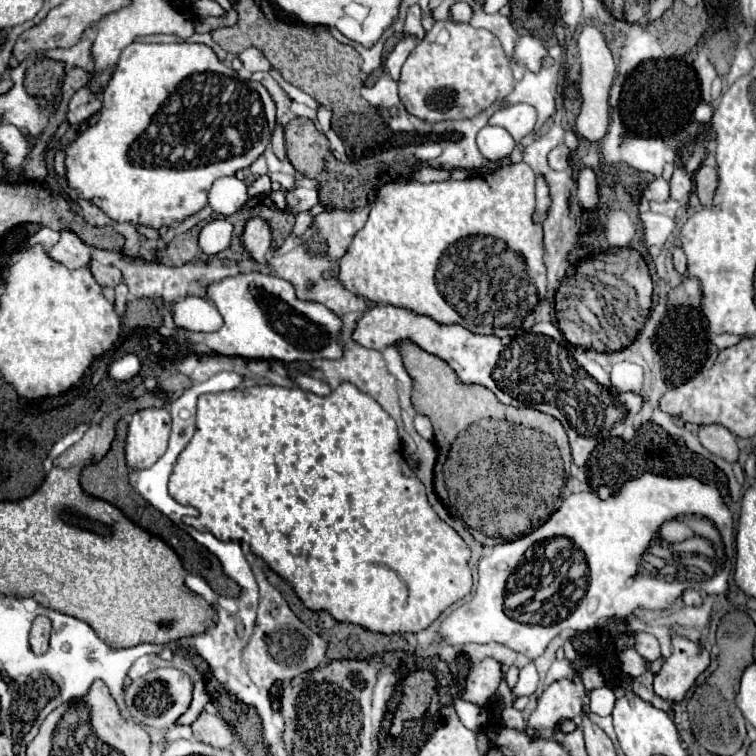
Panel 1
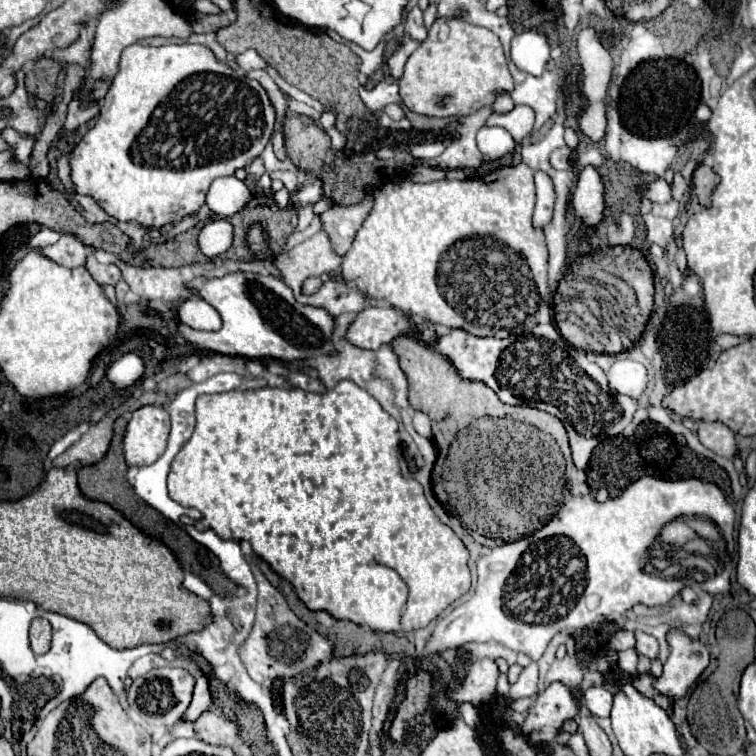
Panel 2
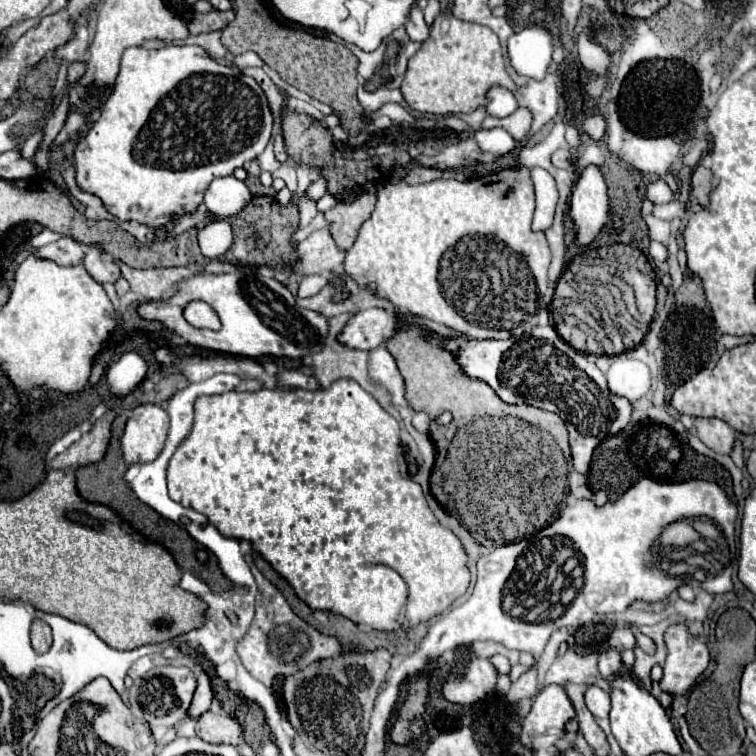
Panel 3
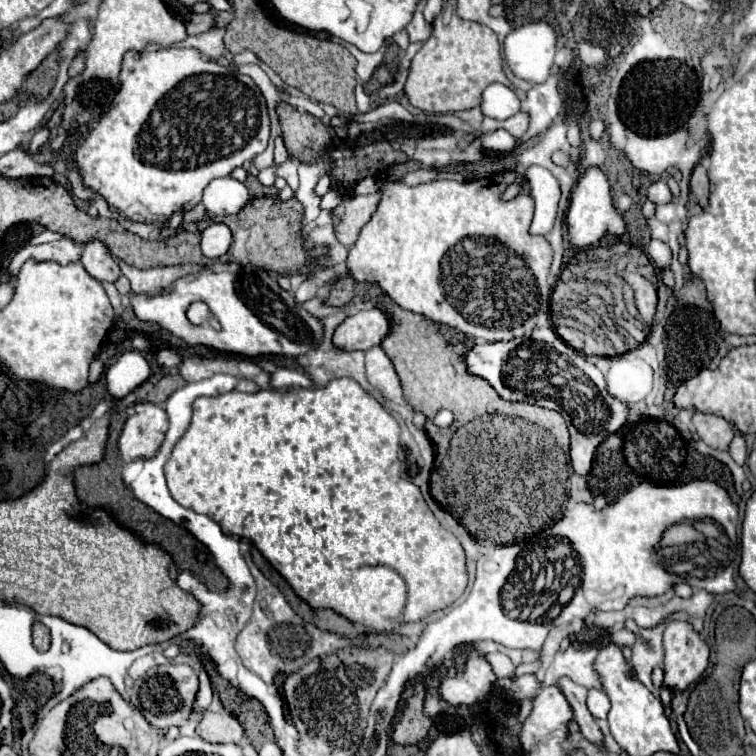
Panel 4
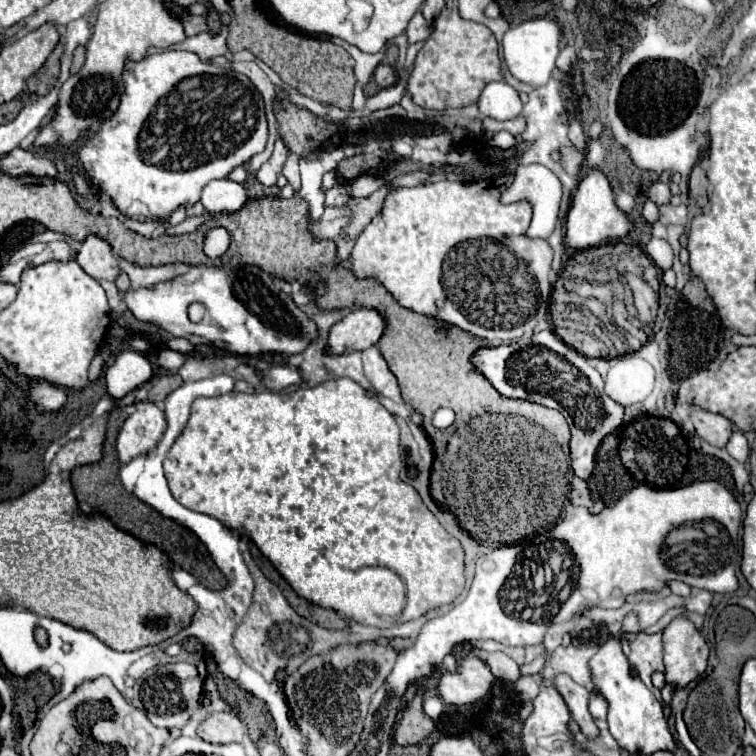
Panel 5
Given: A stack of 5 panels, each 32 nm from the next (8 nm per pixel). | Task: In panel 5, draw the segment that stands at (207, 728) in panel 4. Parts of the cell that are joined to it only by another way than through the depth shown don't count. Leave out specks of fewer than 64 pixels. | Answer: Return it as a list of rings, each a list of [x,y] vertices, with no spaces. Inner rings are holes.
[[[216,712],[210,714],[198,728],[198,736],[212,744],[230,744],[244,742],[246,726],[234,712]]]

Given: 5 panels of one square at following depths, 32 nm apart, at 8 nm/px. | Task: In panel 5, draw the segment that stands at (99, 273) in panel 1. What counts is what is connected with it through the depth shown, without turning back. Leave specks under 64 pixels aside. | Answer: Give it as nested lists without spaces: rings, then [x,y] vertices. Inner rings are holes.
[[[96,234],[86,236],[76,254],[76,262],[96,280],[116,280],[120,274],[118,256],[112,252],[112,246]]]

